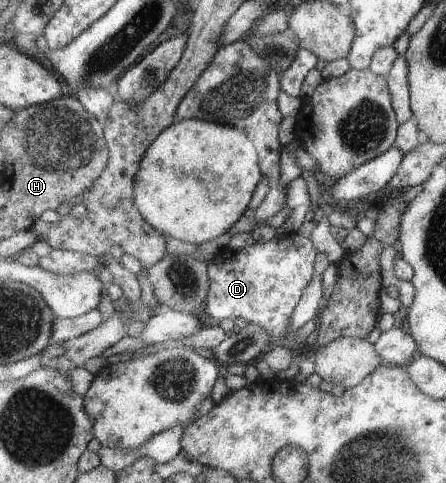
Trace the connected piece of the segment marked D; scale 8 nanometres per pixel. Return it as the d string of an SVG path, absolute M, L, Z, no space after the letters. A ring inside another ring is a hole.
M299 232L275 236L267 242L255 241L240 249L223 249L207 262L211 288L206 312L219 321L243 318L267 329L275 338L285 336L292 314L313 280L317 252L313 242Z

